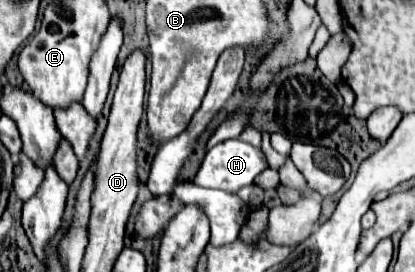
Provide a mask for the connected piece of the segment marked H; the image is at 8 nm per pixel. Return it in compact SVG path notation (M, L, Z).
M236 138L236 140L220 142L218 146L214 146L206 154L206 158L204 158L198 174L194 176L194 182L198 186L204 186L204 188L218 188L218 190L224 190L224 192L236 192L242 186L252 184L254 178L264 168L268 168L268 162L266 162L266 156L262 154L262 150L254 148L252 144L246 144L246 142L242 142L242 140Z

